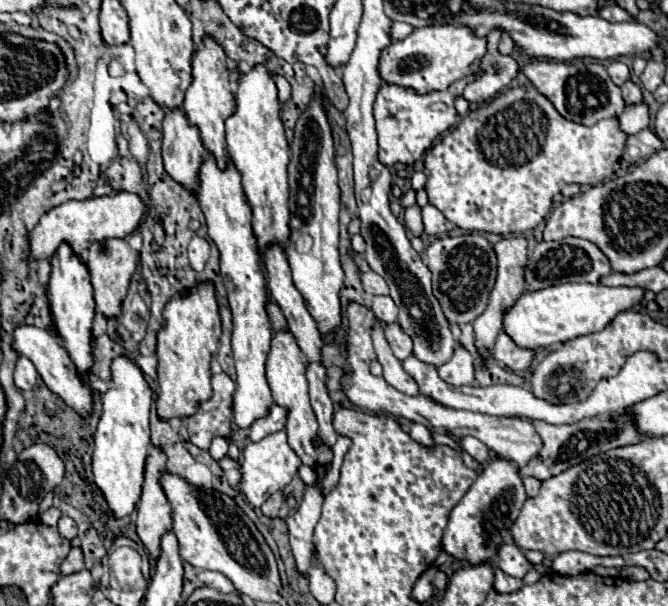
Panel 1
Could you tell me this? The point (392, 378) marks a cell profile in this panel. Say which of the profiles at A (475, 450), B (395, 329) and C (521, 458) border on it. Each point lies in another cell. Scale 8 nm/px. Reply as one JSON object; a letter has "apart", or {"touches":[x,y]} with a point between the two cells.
{"A":"apart","B":{"touches":[390,347]},"C":{"touches":[398,389]}}

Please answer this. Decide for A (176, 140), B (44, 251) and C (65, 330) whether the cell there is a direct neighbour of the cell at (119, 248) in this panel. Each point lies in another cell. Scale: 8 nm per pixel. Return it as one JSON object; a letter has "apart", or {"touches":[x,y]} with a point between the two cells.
{"A":"apart","B":{"touches":[104,240]},"C":{"touches":[92,287]}}

